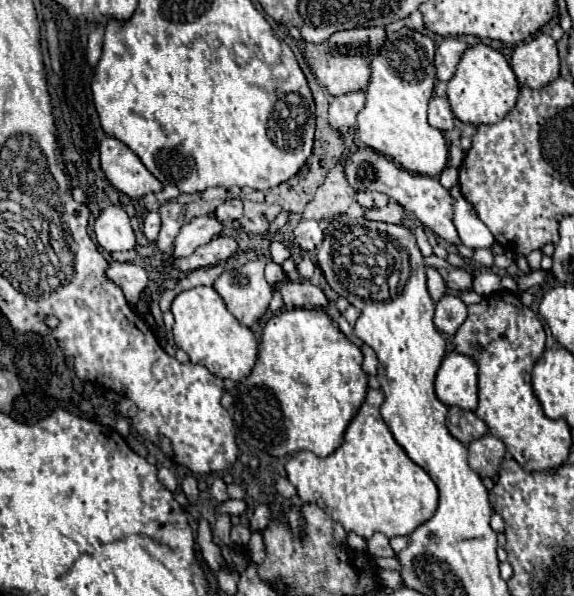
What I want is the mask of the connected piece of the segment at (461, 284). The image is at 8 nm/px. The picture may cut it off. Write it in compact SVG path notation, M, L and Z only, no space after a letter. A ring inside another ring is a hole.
M452 269L446 277L446 287L452 289L454 293L462 293L472 289L472 275L466 273L464 269Z

